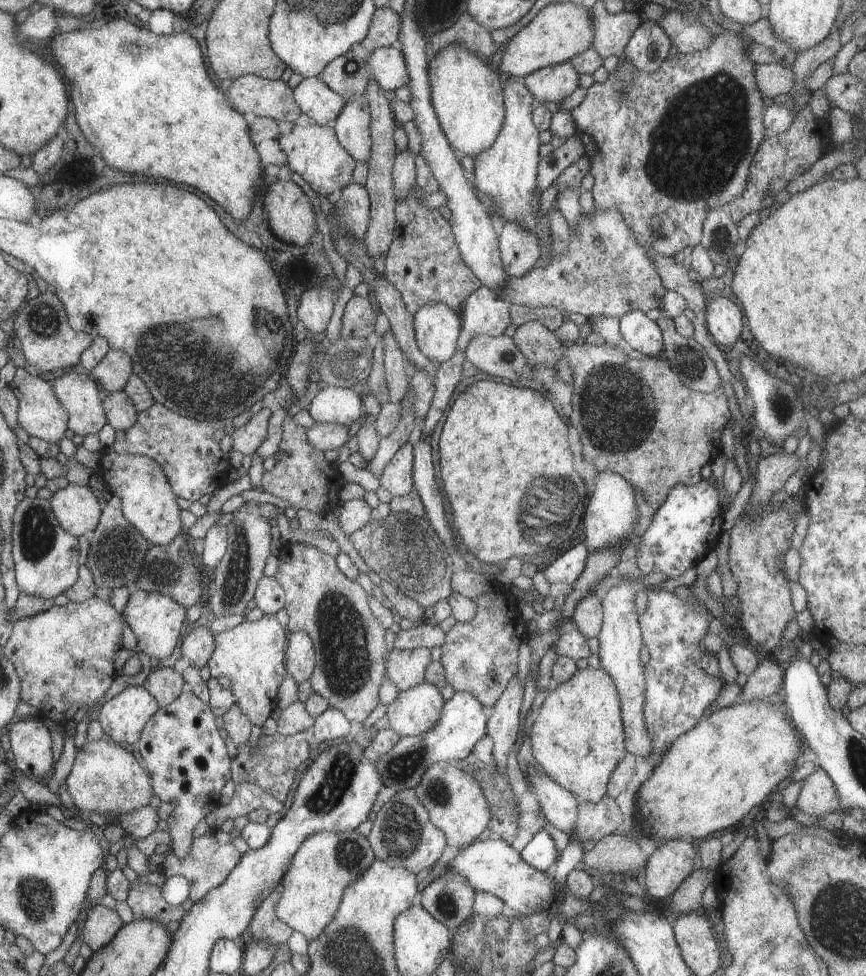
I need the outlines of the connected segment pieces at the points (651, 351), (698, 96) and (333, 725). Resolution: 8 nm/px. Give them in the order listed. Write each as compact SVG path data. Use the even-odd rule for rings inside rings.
M630 311L619 318L619 331L626 344L650 357L663 352L662 329L656 321L648 319L645 312Z
M726 30L724 33L713 36L712 44L706 50L686 54L677 52L674 58L666 59L653 73L638 70L631 62L621 60L614 73L609 75L608 80L590 86L581 103L569 112L576 125L576 132L578 132L576 136L586 144L585 154L589 156L590 173L594 177L591 192L595 210L618 209L623 214L627 227L633 232L636 242L651 253L674 257L684 248L698 245L703 235L703 222L708 212L726 208L746 188L754 155L761 142L769 135L763 123L765 111L763 96L757 89L754 78L756 65L747 55L747 46L750 43L755 42L744 32L735 34L733 31Z
M332 707L315 718L313 729L316 744L332 741L334 738L351 737L353 732L353 726L346 716Z

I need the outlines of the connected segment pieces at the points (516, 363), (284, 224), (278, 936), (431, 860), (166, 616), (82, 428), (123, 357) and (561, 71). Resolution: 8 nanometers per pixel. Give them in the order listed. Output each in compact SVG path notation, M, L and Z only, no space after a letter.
M505 334L473 336L465 348L465 358L478 370L513 383L522 377L527 363L514 339Z
M276 179L268 186L263 200L263 209L267 214L267 223L270 230L284 242L300 244L312 242L310 236L317 230L316 216L308 197L293 181Z
M275 891L259 906L247 931L252 939L256 941L269 940L278 944L279 942L287 942L292 936L292 928L275 915L275 906L280 897L281 892Z
M414 789L397 792L373 818L373 827L367 836L375 858L412 871L415 875L432 868L442 856L447 842L445 834L430 822L427 810L420 804Z
M136 589L130 593L122 615L127 619L128 626L137 638L136 650L141 650L144 654L158 658L162 662L163 658L168 658L174 652L174 648L180 642L182 624L186 620L184 612L186 612L184 606L168 595Z
M67 372L51 382L59 401L70 415L68 428L73 435L88 436L96 434L106 424L100 390L88 376Z
M111 349L91 372L106 393L116 393L126 388L134 372L134 363L128 353Z
M566 61L526 75L524 84L535 100L561 103L579 87L579 76L571 62Z

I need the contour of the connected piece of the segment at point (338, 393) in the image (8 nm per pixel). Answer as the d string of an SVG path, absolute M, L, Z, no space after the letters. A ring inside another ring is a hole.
M322 384L322 390L307 409L315 422L336 423L350 428L360 418L363 405L361 396L354 389Z

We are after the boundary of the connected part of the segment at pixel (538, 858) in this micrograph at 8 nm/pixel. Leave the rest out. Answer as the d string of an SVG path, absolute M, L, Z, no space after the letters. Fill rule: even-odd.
M543 830L536 833L519 853L530 866L539 871L548 870L559 859L560 855L550 834Z

